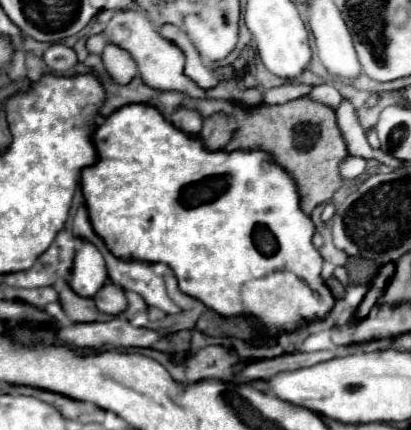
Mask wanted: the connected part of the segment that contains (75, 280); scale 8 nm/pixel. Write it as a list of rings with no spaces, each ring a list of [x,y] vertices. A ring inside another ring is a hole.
[[[81,241],[69,283],[71,289],[83,297],[93,297],[99,291],[99,287],[107,283],[107,269],[103,255],[93,243]]]

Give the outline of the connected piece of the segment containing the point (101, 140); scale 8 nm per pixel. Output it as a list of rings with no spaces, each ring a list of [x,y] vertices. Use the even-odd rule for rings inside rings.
[[[147,105],[121,107],[119,111],[111,113],[105,119],[105,123],[93,131],[91,139],[95,143],[99,159],[91,167],[85,167],[81,171],[81,187],[83,187],[83,197],[85,197],[91,225],[95,229],[95,233],[107,243],[107,247],[113,255],[117,255],[121,259],[167,263],[175,271],[183,293],[199,299],[209,309],[217,311],[221,317],[247,315],[253,321],[257,321],[257,325],[273,337],[277,337],[281,333],[291,333],[311,321],[319,321],[329,315],[329,311],[335,305],[335,297],[333,297],[331,289],[325,285],[325,281],[321,279],[323,257],[319,255],[319,251],[311,243],[311,237],[315,233],[315,225],[299,207],[299,195],[297,195],[295,181],[291,179],[291,175],[287,175],[287,171],[283,171],[277,163],[273,163],[271,155],[267,155],[263,151],[251,151],[251,153],[247,153],[247,151],[233,151],[233,153],[215,151],[215,153],[211,153],[203,147],[201,139],[197,139],[197,137],[191,139],[189,135],[183,135],[183,131],[171,127],[171,123],[167,123],[163,119],[163,115],[159,111],[155,111],[155,107],[147,107]]]

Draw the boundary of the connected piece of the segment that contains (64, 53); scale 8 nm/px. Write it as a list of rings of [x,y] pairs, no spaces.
[[[57,43],[57,45],[51,45],[45,55],[43,55],[47,67],[53,71],[53,73],[65,73],[67,69],[75,67],[79,61],[77,61],[77,55],[73,49]]]

